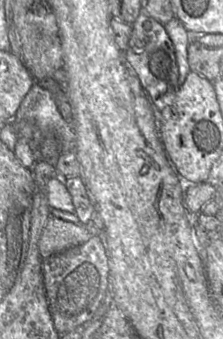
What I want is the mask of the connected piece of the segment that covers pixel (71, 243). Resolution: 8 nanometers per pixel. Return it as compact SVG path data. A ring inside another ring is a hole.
M50 215L38 242L39 253L45 259L68 248L83 244L91 236L87 226L78 226Z

